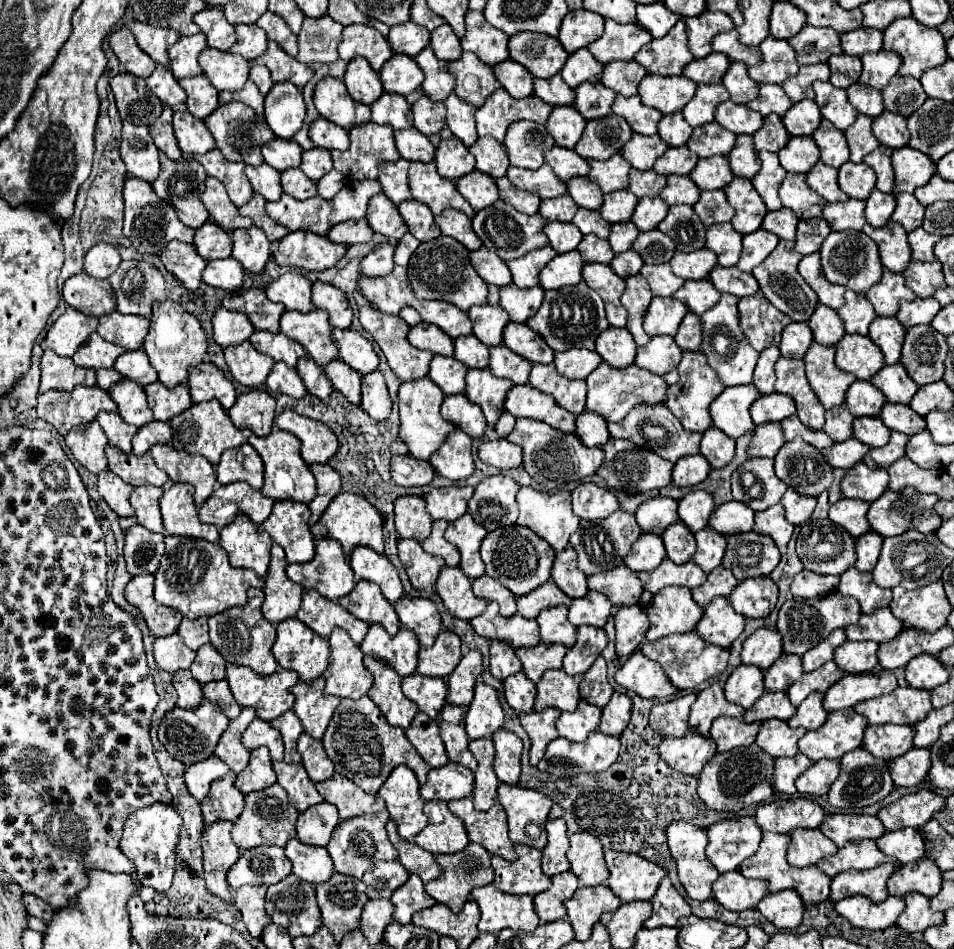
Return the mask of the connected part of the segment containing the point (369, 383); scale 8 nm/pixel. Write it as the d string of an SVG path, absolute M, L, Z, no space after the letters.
M378 370L362 376L362 404L360 406L374 420L386 420L390 416L392 400L388 396L384 376Z

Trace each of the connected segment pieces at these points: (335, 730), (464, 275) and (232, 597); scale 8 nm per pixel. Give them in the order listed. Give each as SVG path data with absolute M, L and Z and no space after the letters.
M362 696L360 700L344 698L328 724L322 742L328 758L334 762L336 772L356 782L368 794L376 794L380 786L386 782L386 778L390 776L390 772L400 764L414 770L420 786L426 782L426 774L430 770L428 764L420 760L416 748L408 742L404 730L396 726L388 726L384 714L368 696Z
M438 236L434 240L422 242L416 248L408 264L408 282L418 298L450 302L464 312L468 312L472 306L488 304L488 284L472 268L470 250L448 236Z
M166 536L164 542L166 552L156 572L154 600L162 606L182 612L182 616L200 618L220 614L234 606L244 606L248 588L264 588L264 578L260 578L254 570L230 566L228 554L220 544L186 536Z

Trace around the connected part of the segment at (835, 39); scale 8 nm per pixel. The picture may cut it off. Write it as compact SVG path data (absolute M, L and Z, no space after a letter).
M804 26L788 42L796 50L798 64L826 62L832 54L842 54L844 52L842 46L840 46L840 34L832 28Z

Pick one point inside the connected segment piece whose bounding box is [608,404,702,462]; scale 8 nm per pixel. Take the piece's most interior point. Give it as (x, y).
(657, 429)

